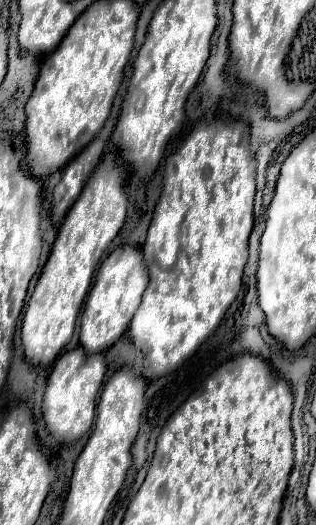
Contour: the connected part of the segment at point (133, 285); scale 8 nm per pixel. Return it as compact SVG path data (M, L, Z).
M122 245L102 261L96 273L96 281L86 297L84 313L80 319L80 345L84 347L84 351L102 353L120 339L120 335L128 329L130 319L140 305L146 285L148 285L148 269L144 265L142 251L138 247Z

